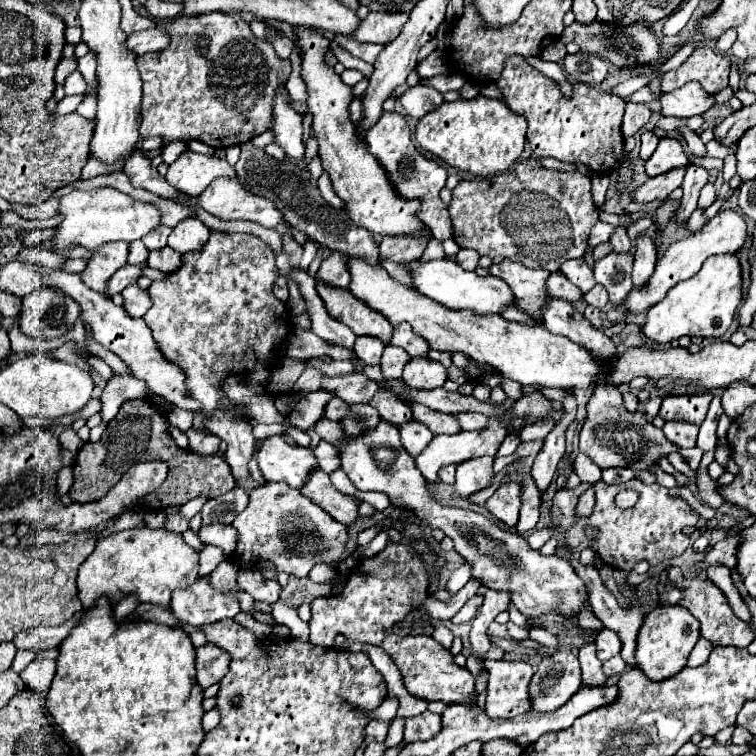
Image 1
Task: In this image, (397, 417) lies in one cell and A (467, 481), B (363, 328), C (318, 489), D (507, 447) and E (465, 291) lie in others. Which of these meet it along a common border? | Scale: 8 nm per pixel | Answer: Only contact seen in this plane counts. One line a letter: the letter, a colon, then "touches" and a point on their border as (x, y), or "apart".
A: apart
B: apart
C: apart
D: apart
E: apart

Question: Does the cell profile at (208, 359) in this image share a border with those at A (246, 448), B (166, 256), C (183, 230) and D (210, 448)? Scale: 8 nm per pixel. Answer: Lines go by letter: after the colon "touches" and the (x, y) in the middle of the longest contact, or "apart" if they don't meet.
A: touches (235, 416)
B: touches (177, 266)
C: touches (200, 248)
D: touches (197, 430)

